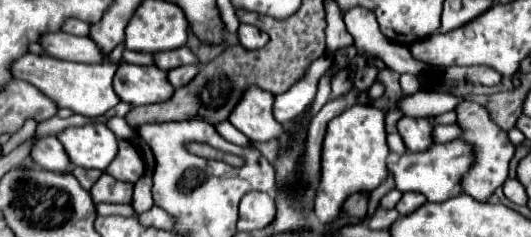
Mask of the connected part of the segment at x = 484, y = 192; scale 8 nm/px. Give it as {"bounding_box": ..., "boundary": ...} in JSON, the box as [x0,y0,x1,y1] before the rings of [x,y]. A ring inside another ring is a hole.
{"bounding_box":[455,102,515,202],"boundary":[[[459,102],[455,106],[457,112],[457,126],[461,128],[461,140],[467,142],[473,148],[473,164],[469,166],[469,170],[465,172],[465,176],[461,178],[461,186],[465,190],[465,194],[473,196],[479,202],[487,202],[489,196],[505,182],[507,178],[507,170],[509,170],[509,162],[515,154],[515,146],[511,144],[511,140],[507,138],[507,132],[503,132],[489,116],[487,108],[475,102]]]}

